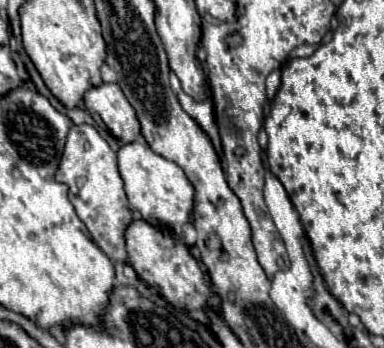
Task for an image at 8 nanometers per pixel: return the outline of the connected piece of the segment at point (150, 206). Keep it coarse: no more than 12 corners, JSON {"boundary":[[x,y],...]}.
{"boundary":[[142,139],[118,149],[130,209],[174,231],[194,187]]}

